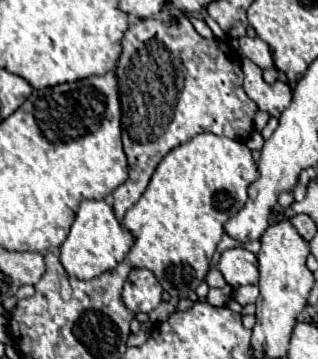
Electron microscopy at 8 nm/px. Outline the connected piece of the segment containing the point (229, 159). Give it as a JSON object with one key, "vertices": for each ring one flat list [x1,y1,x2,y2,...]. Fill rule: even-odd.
{"vertices":[[211,132,193,136,159,162,147,190,123,218,123,228,135,238,127,254,131,266,151,270,163,290,171,294,169,302,161,302,149,312,153,324,169,318,177,302,205,280,209,260,225,234,223,224,247,202,247,188,255,178,257,164,251,150,243,142]]}

